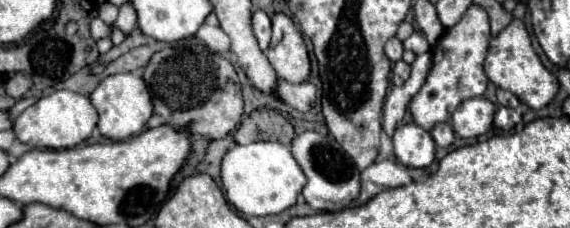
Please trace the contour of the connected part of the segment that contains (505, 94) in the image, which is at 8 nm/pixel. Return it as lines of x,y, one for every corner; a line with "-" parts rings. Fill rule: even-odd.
497,89
497,101
499,101
499,105
503,105
503,107
513,107
513,109
521,103
513,93
509,93
509,91
505,91
505,89

